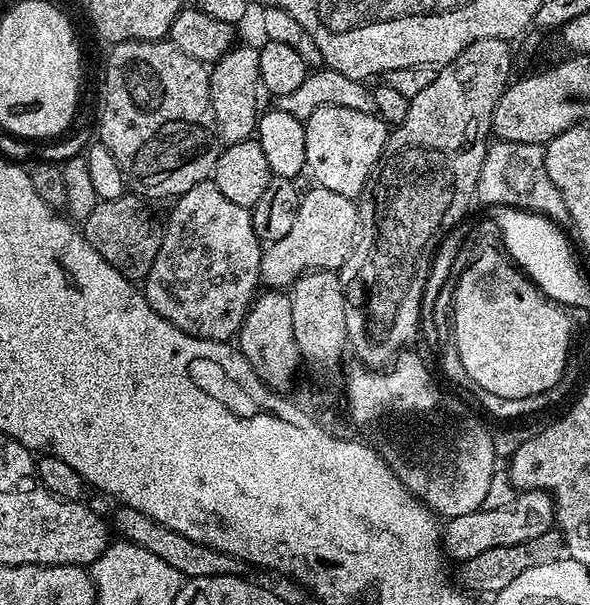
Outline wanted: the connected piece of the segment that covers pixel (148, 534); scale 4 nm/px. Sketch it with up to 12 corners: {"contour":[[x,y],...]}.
{"contour":[[117,505],[115,533],[184,579],[240,576],[245,563]]}

